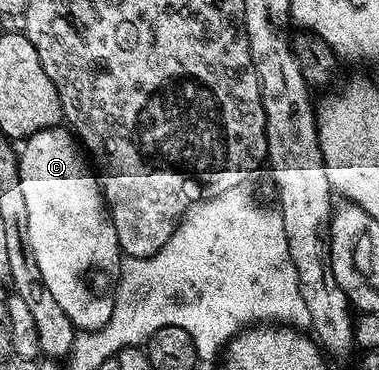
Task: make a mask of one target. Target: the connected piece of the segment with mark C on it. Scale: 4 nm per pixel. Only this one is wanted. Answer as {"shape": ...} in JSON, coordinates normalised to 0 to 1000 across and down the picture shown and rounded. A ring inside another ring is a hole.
{"shape":[[[164,338],[82,365],[55,389],[45,416],[55,519],[71,565],[71,646],[106,722],[113,770],[135,784],[148,819],[208,897],[259,895],[296,857],[311,741],[327,697],[301,600],[269,532],[264,486],[222,427],[198,368]]]}

